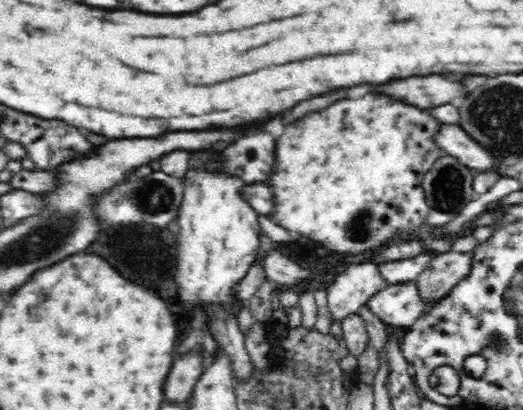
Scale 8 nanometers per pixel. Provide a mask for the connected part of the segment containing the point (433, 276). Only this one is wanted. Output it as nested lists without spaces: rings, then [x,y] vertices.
[[[475,251],[440,253],[430,262],[430,266],[419,274],[419,286],[427,298],[445,296],[472,270]]]

